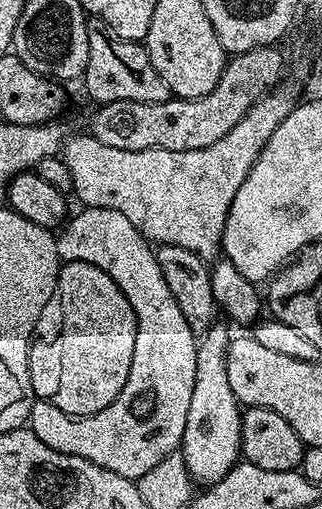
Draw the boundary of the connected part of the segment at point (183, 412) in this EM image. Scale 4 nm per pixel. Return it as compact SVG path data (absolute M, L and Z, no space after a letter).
M84 207L66 221L65 227L58 233L60 261L84 260L107 271L113 282L124 292L129 304L136 312L136 349L133 352L133 364L129 369L128 381L117 394L116 400L99 413L92 416L70 416L47 400L36 399L31 408L29 427L45 446L53 446L53 450L73 454L101 466L105 470L113 470L113 474L121 474L121 478L138 481L161 458L176 451L183 443L185 434L185 418L189 418L189 401L193 398L193 378L197 378L197 333L189 330L189 322L181 315L177 307L177 298L173 298L173 290L165 286L165 278L161 274L161 266L157 266L155 248L146 236L139 233L121 214L112 208Z

